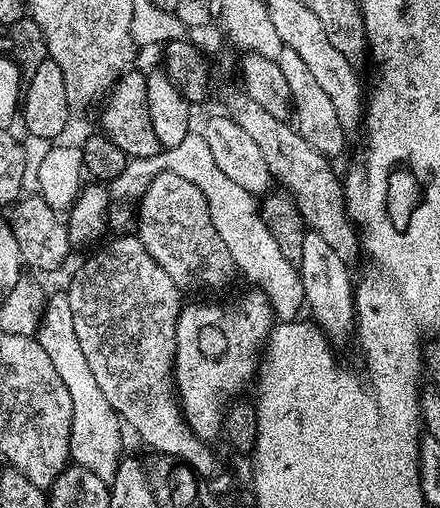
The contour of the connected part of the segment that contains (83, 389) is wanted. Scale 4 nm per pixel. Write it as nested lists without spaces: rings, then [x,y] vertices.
[[[65,293],[51,294],[44,304],[42,324],[36,336],[38,343],[48,353],[56,373],[60,373],[60,381],[68,388],[72,397],[72,429],[70,430],[70,458],[77,466],[88,469],[88,473],[96,473],[100,481],[111,484],[118,472],[118,465],[124,458],[122,452],[122,431],[124,424],[118,418],[116,409],[108,405],[100,384],[92,369],[88,369],[88,361],[80,350],[80,341],[76,341],[76,329],[72,329],[72,308],[68,305]]]

